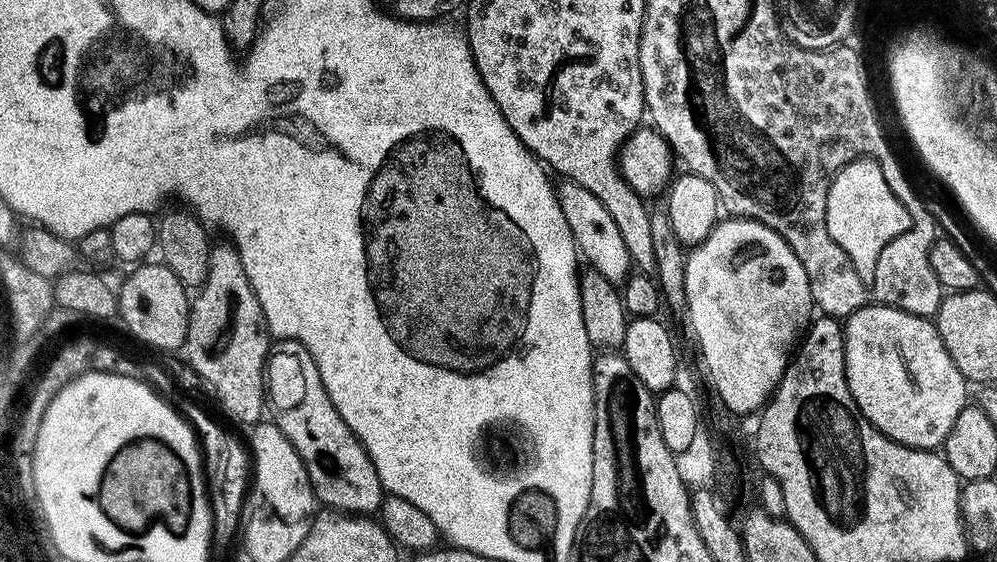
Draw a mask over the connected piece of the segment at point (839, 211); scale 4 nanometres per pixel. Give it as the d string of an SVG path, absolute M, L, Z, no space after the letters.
M864 160L862 168L868 176L868 181L864 184L864 196L872 204L831 202L828 204L828 226L830 226L830 232L836 236L836 240L852 256L848 258L850 260L848 266L854 272L856 280L860 282L862 290L868 294L880 294L880 272L882 272L884 252L888 250L888 244L892 244L896 238L906 236L914 228L914 220L912 220L912 212L906 206L906 202L898 204L890 196L878 172L878 166L870 163L869 160Z

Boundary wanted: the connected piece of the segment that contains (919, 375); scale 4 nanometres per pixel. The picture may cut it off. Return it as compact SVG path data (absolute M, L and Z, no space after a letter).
M872 304L868 308L859 308L851 316L843 321L844 325L844 361L846 362L846 378L850 386L850 394L856 400L857 406L860 407L860 413L879 430L883 436L889 436L891 440L896 440L900 444L905 444L908 448L923 448L925 450L936 450L941 447L950 434L950 426L954 426L954 421L958 419L958 414L969 403L968 388L969 381L965 380L964 375L954 366L954 358L946 350L942 338L938 334L935 323L929 317L915 316L909 312L904 312L901 308L891 308L885 304Z

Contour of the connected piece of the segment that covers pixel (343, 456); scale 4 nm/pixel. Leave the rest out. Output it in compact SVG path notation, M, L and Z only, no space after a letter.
M276 340L270 348L271 355L266 365L266 400L270 408L270 420L286 434L290 446L298 450L298 458L306 466L306 474L312 483L312 491L316 493L316 499L321 505L329 509L345 514L376 514L381 511L381 504L386 497L386 489L381 484L378 474L374 470L374 462L368 451L360 445L360 439L350 426L338 414L334 402L330 402L328 392L324 389L322 378L318 374L318 366L306 350L297 340Z

